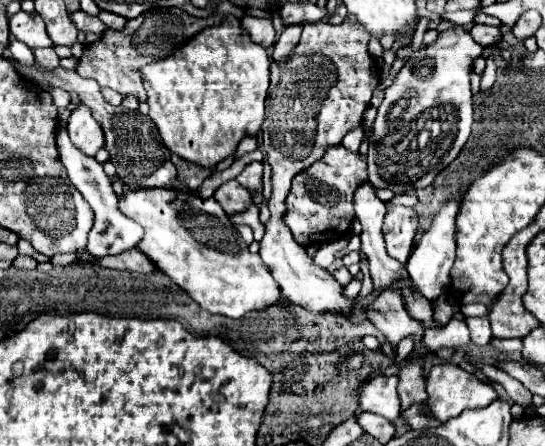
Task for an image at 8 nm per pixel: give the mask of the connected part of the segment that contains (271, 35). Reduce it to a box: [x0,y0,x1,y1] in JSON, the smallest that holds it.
[241,16,277,48]

